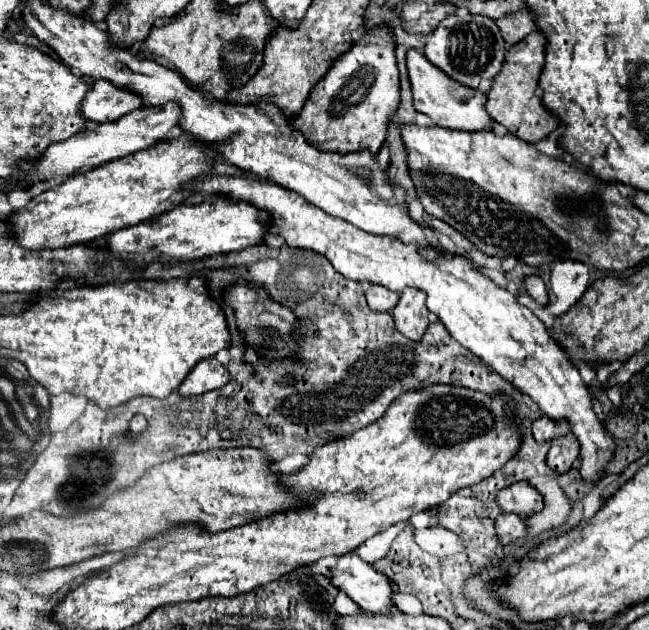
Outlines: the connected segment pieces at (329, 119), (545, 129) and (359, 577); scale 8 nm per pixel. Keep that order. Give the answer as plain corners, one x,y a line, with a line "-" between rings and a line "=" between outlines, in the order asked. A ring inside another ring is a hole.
384,26
364,34
332,68
328,76
312,88
304,108
294,116
292,124
316,142
316,148
332,152
358,152
370,150
372,156
380,152
386,138
388,116
394,114
400,102
400,80
394,56
394,42
390,30
=
532,32
520,44
512,46
506,52
500,72
492,80
492,88
486,96
486,106
484,106
490,112
488,116
492,116
496,124
504,126
508,132
516,134
518,138
530,144
546,138
558,126
556,116
552,116
542,106
542,100
538,94
538,76
544,64
544,46
546,42
544,42
544,36
540,36
540,32
=
354,552
340,556
338,562
328,570
328,578
334,588
346,592
362,610
376,614
390,612
390,580
360,560
360,556

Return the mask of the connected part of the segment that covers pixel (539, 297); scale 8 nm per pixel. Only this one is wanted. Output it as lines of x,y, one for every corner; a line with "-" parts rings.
528,276
526,278
526,290
528,294
538,302
538,304
548,304
548,294
546,294
546,286
538,276

